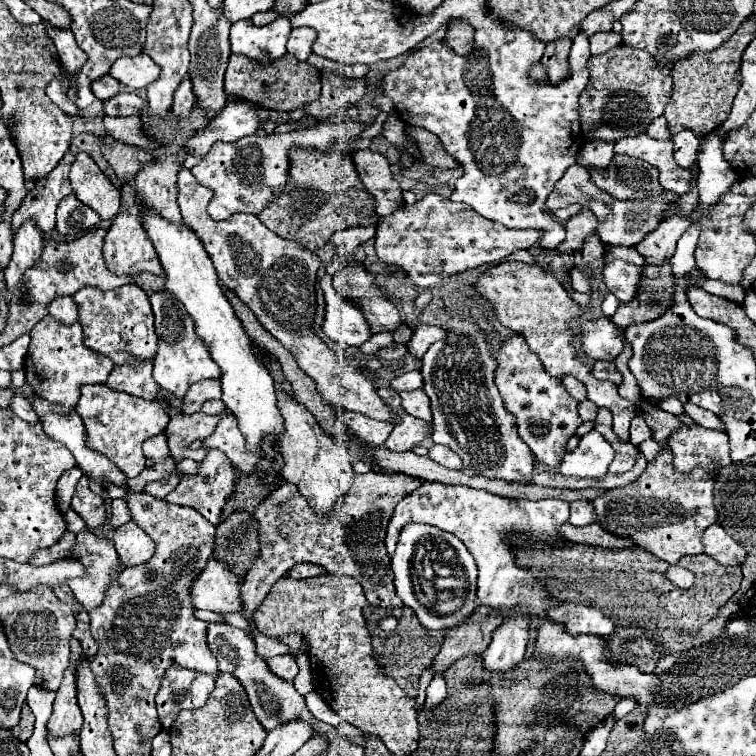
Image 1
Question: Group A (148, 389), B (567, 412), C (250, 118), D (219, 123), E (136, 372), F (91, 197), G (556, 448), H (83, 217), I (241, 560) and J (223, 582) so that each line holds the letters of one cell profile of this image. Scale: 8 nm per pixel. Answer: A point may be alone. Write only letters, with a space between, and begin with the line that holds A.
A E
B G
C D
F
H
I
J

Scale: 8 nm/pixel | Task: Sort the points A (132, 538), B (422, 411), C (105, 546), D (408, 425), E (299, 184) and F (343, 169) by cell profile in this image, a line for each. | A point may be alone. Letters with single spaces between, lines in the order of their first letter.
A
B
C
D
E F

